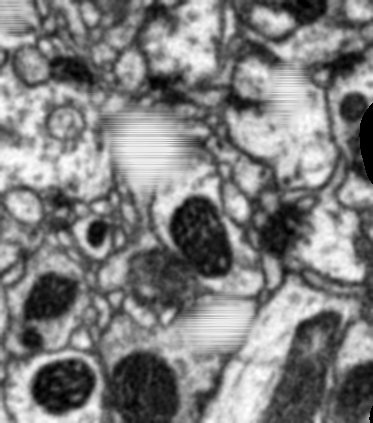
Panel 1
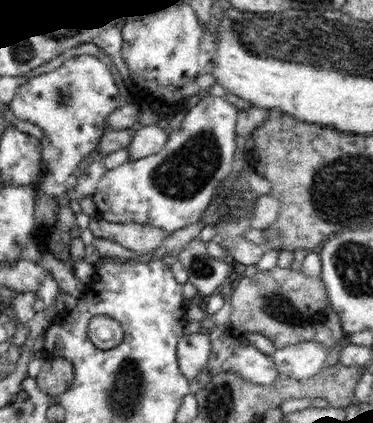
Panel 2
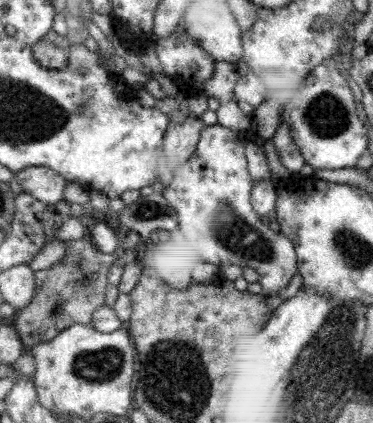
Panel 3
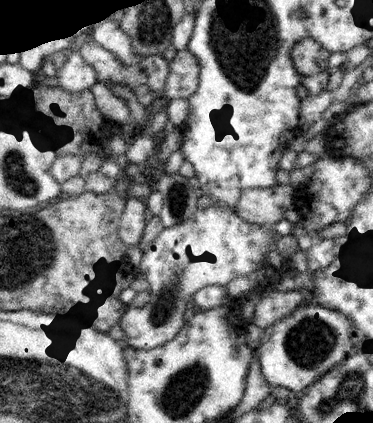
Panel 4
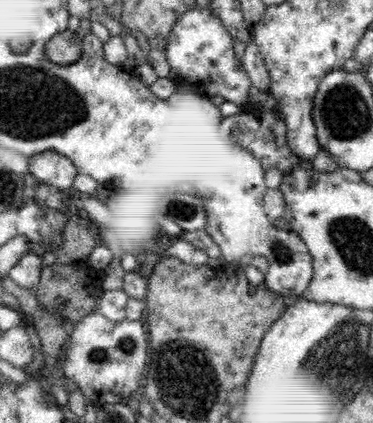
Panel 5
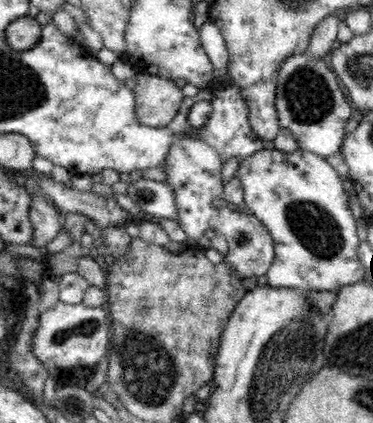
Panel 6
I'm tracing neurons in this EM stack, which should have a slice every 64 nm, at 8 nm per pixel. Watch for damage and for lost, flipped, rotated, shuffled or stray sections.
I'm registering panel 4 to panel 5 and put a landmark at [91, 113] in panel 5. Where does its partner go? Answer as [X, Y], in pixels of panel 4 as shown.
[249, 97]

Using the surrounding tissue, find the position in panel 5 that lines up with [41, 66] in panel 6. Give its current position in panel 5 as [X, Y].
[81, 83]

